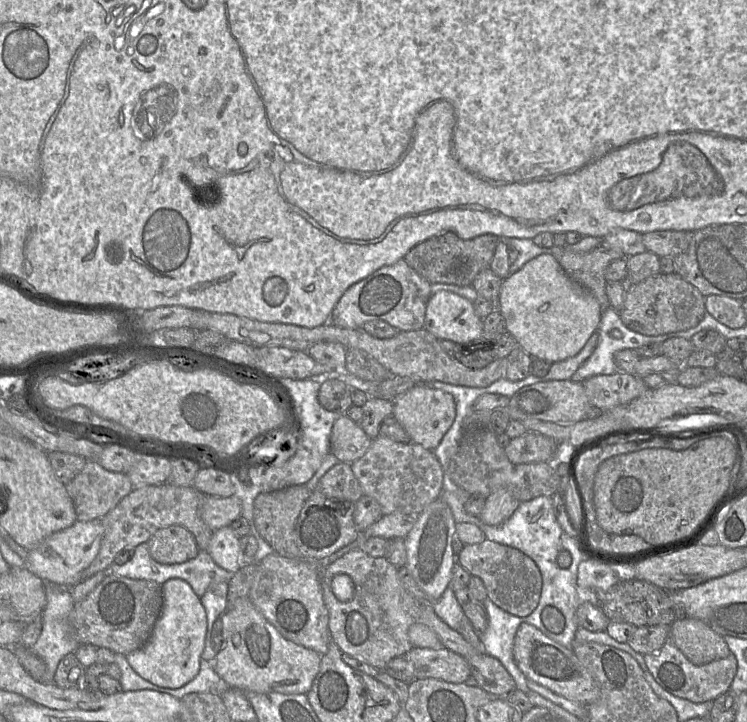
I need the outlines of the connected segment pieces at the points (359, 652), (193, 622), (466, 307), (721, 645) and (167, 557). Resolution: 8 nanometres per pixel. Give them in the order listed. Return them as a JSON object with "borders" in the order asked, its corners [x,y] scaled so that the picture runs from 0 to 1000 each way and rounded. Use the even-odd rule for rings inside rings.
{"borders":[[[[478,759],[442,780],[435,778],[430,816],[440,849],[443,886],[458,904],[513,928],[523,913],[553,898],[546,870],[558,860],[560,832],[544,819],[533,799],[533,788],[515,771],[497,771]],[[452,795],[466,796],[473,807],[473,825],[466,832],[454,832],[443,816],[444,802]]],[[[226,802],[217,810],[218,839],[197,889],[169,907],[177,927],[191,940],[218,953],[241,953],[266,931],[274,896],[277,855],[268,828],[244,802]]],[[[596,402],[577,409],[570,425],[566,454],[588,471],[604,471],[613,478],[647,467],[647,442],[637,436],[633,418]]],[[[913,855],[896,870],[897,884],[929,921],[968,913],[979,904],[969,882],[938,859]]],[[[241,727],[210,734],[197,752],[201,770],[214,781],[246,780],[266,765],[258,740]]]]}

